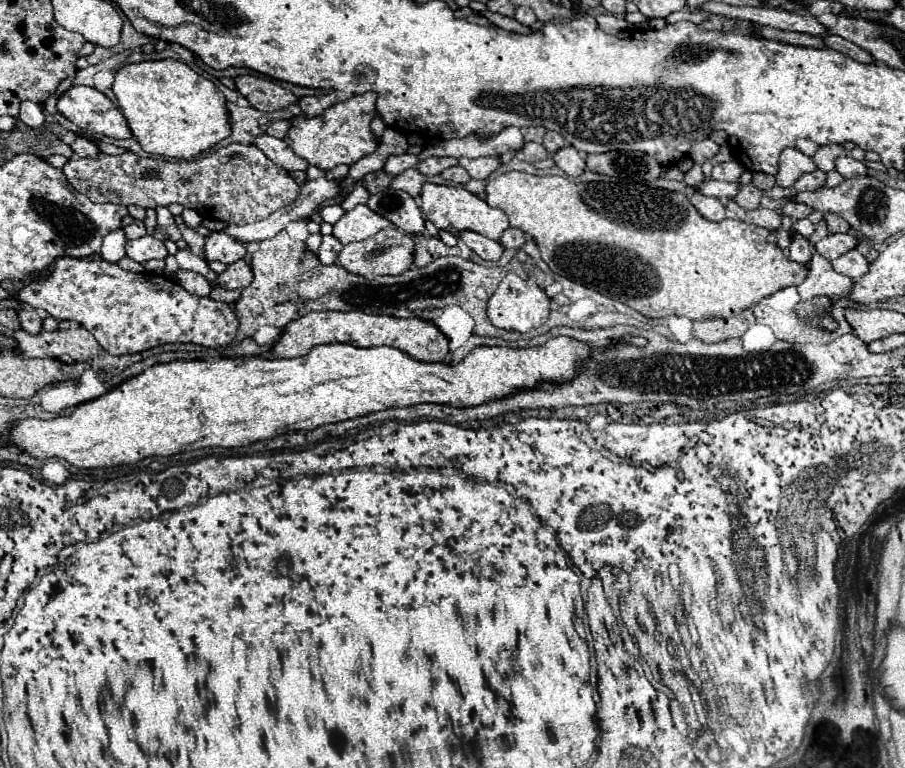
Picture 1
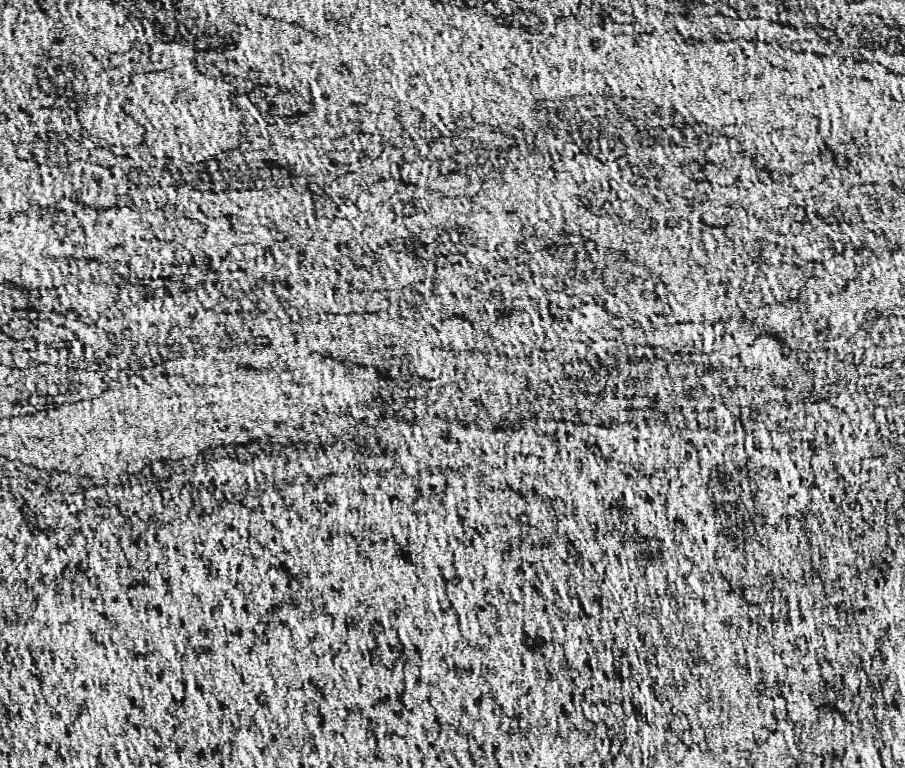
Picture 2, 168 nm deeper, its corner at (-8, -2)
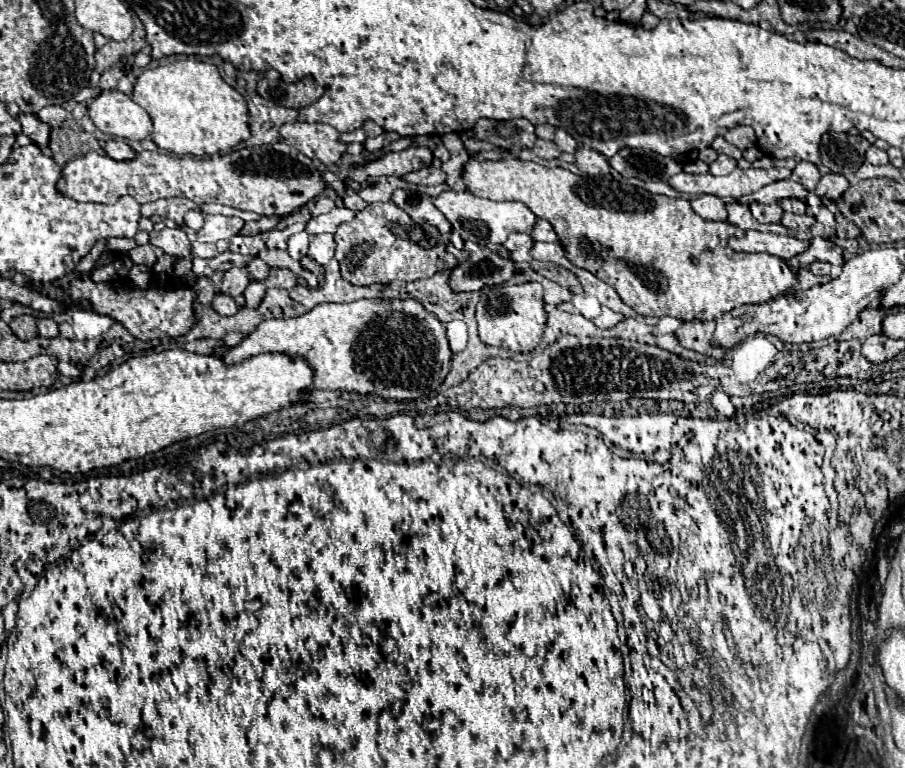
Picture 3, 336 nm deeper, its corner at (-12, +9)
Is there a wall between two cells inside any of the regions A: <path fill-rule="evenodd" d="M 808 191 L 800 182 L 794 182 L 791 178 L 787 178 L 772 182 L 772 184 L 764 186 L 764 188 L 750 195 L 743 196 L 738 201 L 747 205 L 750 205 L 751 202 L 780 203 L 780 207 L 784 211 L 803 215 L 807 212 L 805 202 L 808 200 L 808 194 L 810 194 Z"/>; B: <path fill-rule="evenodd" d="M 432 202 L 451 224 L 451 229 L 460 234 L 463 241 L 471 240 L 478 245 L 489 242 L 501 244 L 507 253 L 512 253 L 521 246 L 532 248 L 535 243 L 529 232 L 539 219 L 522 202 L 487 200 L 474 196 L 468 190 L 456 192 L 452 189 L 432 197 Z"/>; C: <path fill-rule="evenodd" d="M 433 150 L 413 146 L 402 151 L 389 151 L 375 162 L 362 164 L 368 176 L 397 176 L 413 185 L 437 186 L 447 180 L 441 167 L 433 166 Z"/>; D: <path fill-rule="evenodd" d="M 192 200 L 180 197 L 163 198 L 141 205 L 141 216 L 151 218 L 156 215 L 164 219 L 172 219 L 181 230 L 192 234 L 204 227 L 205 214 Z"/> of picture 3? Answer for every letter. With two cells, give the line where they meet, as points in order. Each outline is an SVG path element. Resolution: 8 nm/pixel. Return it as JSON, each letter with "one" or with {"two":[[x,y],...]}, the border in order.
{"A":{"two":[[778,202],[785,197],[797,197],[804,202]]},"B":{"two":[[528,233],[512,231],[502,244]]},"C":{"two":[[432,165],[410,171],[403,177]]},"D":{"two":[[199,209],[190,209],[183,216],[182,222],[192,232]]}}

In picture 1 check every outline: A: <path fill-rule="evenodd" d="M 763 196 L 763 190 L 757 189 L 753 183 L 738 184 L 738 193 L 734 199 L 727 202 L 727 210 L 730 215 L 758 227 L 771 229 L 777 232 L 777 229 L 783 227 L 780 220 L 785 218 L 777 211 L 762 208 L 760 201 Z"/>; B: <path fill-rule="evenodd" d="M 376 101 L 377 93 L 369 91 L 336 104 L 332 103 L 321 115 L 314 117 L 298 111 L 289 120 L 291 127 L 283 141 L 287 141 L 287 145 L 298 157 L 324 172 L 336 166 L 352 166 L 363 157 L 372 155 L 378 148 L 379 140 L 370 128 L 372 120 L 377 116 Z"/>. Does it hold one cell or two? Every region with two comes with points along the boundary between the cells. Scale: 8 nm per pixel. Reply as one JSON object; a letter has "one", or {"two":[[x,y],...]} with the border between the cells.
{"A":{"two":[[734,199],[742,208],[753,209],[761,206]]},"B":"one"}

